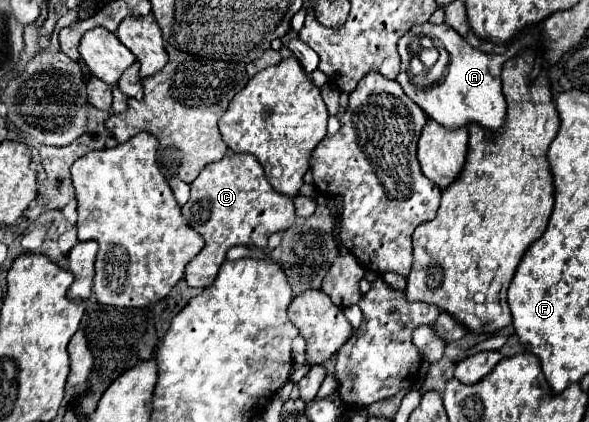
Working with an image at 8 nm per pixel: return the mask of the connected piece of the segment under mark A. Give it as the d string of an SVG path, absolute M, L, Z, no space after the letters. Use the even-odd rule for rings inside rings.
M430 22L422 24L422 26L414 26L410 32L406 32L398 42L398 52L402 58L402 64L400 64L396 82L402 86L404 94L426 112L428 118L436 120L446 130L458 130L466 124L478 124L480 128L486 128L492 132L498 132L502 128L504 118L506 118L506 102L504 102L502 88L500 88L500 70L502 70L502 64L506 62L506 56L480 52L480 50L472 48L462 36L458 36L458 32L454 32L450 26L446 26L446 24L436 26ZM414 36L430 36L434 42L440 42L440 46L444 46L450 54L446 78L442 78L432 88L416 88L410 82L408 64L412 58L410 42Z

